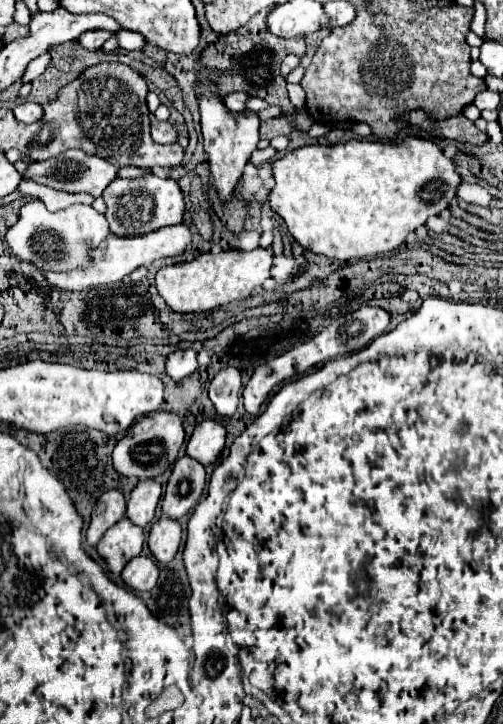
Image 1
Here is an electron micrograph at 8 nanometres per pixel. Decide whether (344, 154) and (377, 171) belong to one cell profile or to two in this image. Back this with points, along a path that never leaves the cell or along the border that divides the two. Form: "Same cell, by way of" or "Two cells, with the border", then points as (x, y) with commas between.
Same cell, by way of (354, 170)

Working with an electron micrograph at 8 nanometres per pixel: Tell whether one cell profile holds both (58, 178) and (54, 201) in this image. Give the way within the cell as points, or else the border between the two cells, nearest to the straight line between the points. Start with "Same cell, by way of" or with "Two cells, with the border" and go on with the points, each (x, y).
Two cells, with the border (23, 179), (37, 182), (38, 184), (50, 187), (51, 189), (57, 191), (64, 191), (69, 193), (90, 193), (91, 197), (94, 198)

